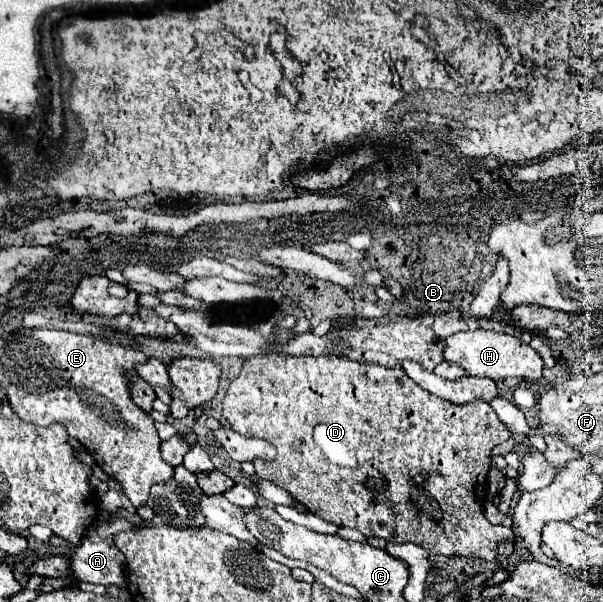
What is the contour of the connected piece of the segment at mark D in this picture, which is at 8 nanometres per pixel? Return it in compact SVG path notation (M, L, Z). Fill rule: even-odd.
M259 355L259 357L249 357L247 365L243 367L241 375L231 383L227 389L227 395L223 399L223 417L229 421L231 429L245 435L245 437L261 437L271 441L277 447L277 457L275 461L255 461L255 475L259 479L267 479L281 489L289 491L295 501L303 503L309 513L315 513L317 517L335 523L337 527L349 527L361 531L367 539L369 537L381 537L387 539L387 543L417 543L423 549L427 549L433 555L465 555L465 557L477 557L483 561L495 561L497 557L497 543L501 539L509 539L513 531L509 527L495 527L487 521L483 515L485 507L485 497L487 497L487 475L491 469L491 457L493 457L493 447L507 441L513 433L507 429L507 425L495 415L493 407L485 401L473 401L465 405L455 405L443 399L437 399L429 391L421 389L417 383L413 383L403 371L399 369L387 369L375 363L357 363L349 359L339 359L339 357L295 357L295 355ZM365 477L389 479L389 489L383 493L369 491L363 481Z

